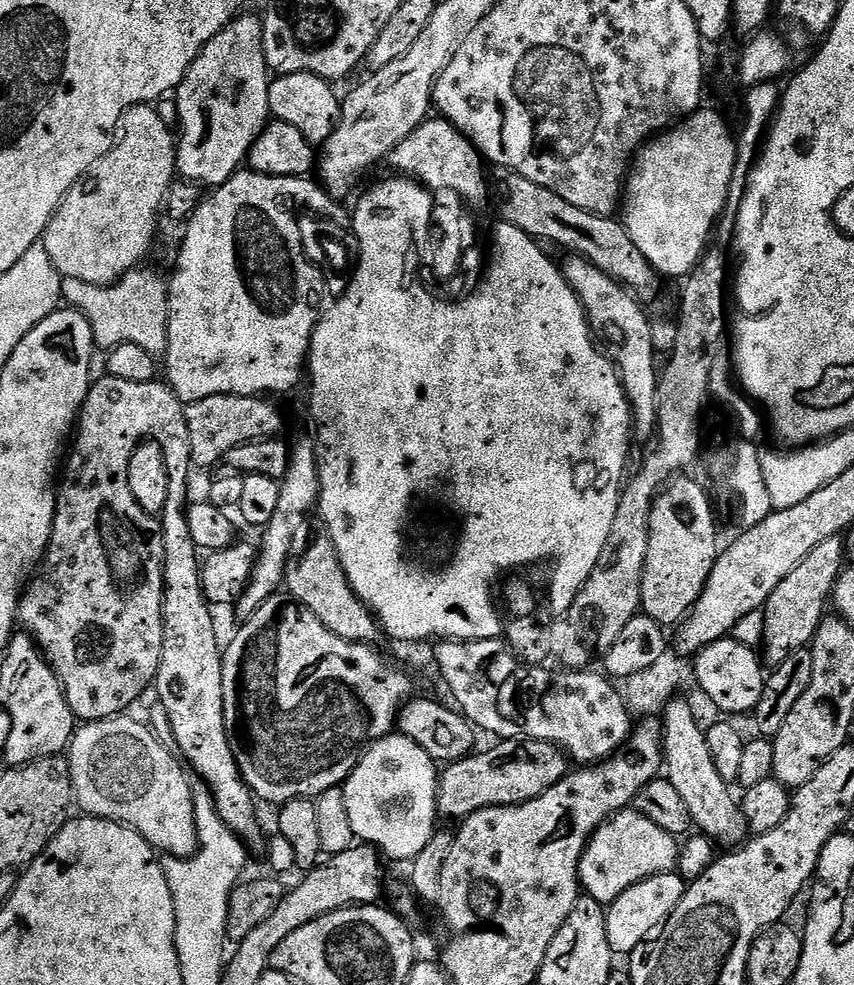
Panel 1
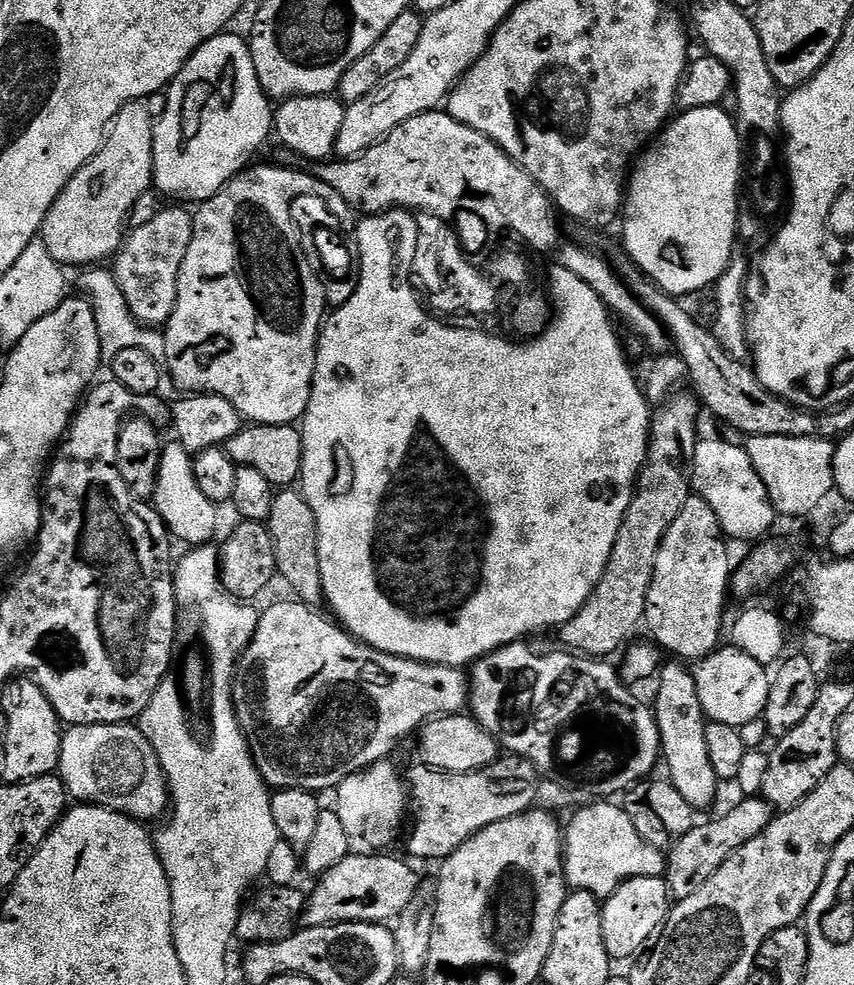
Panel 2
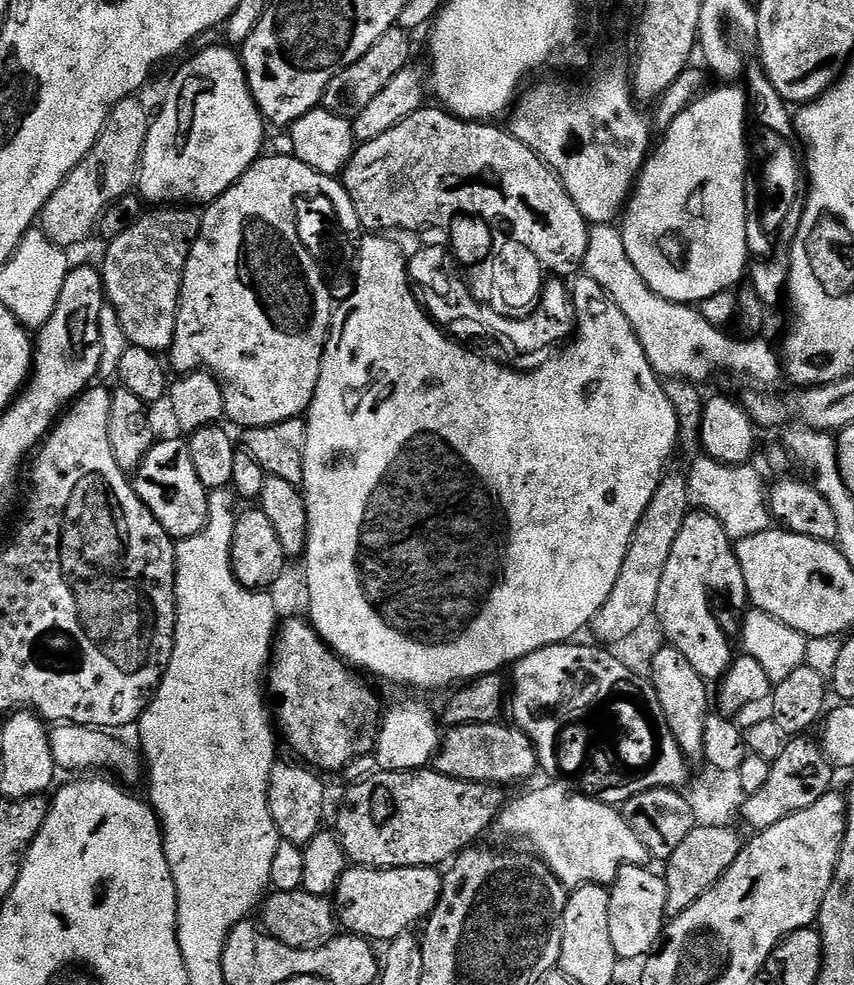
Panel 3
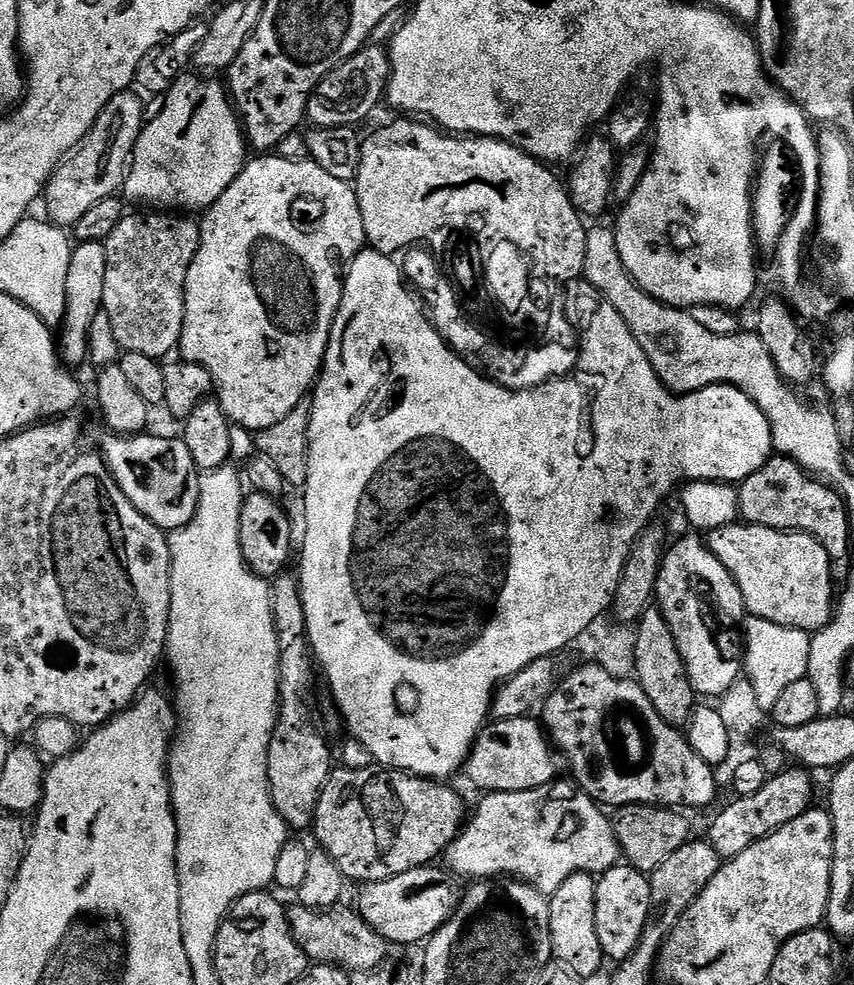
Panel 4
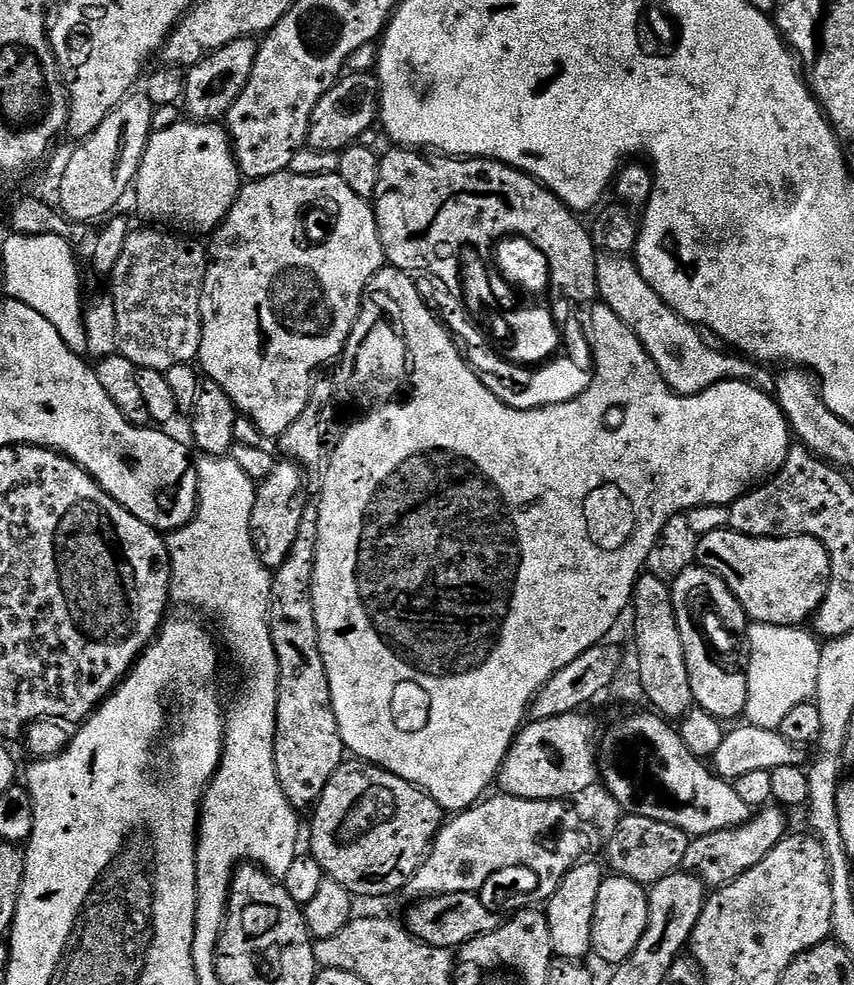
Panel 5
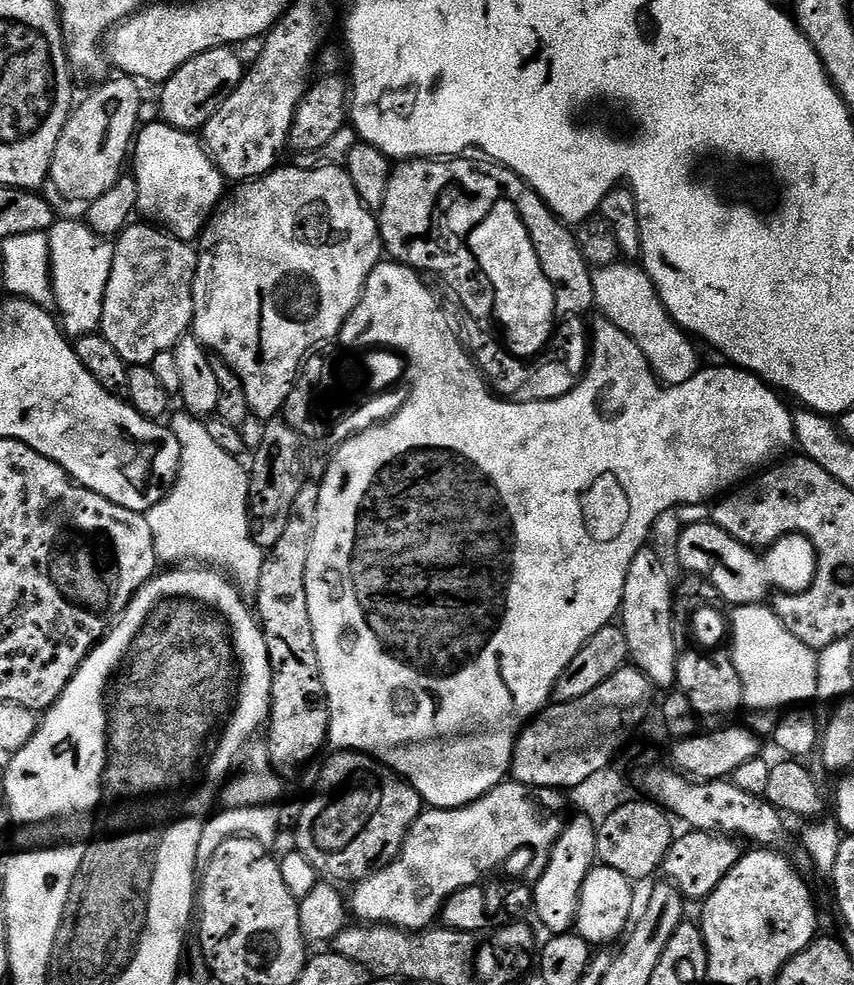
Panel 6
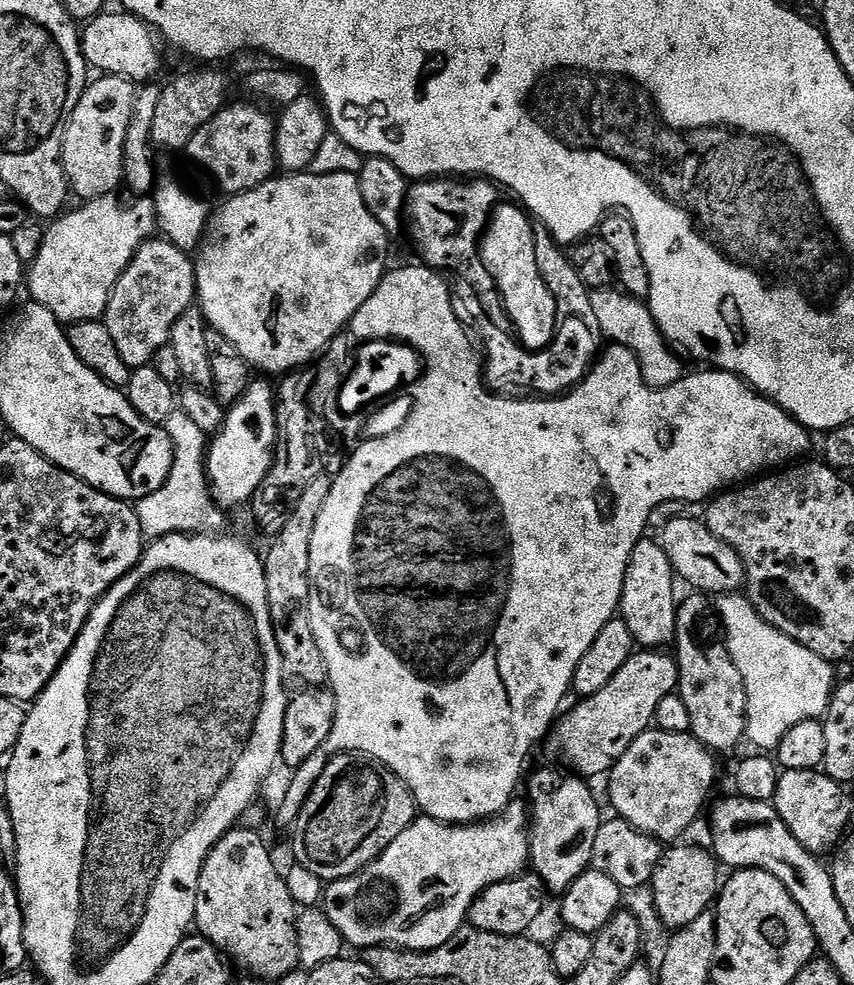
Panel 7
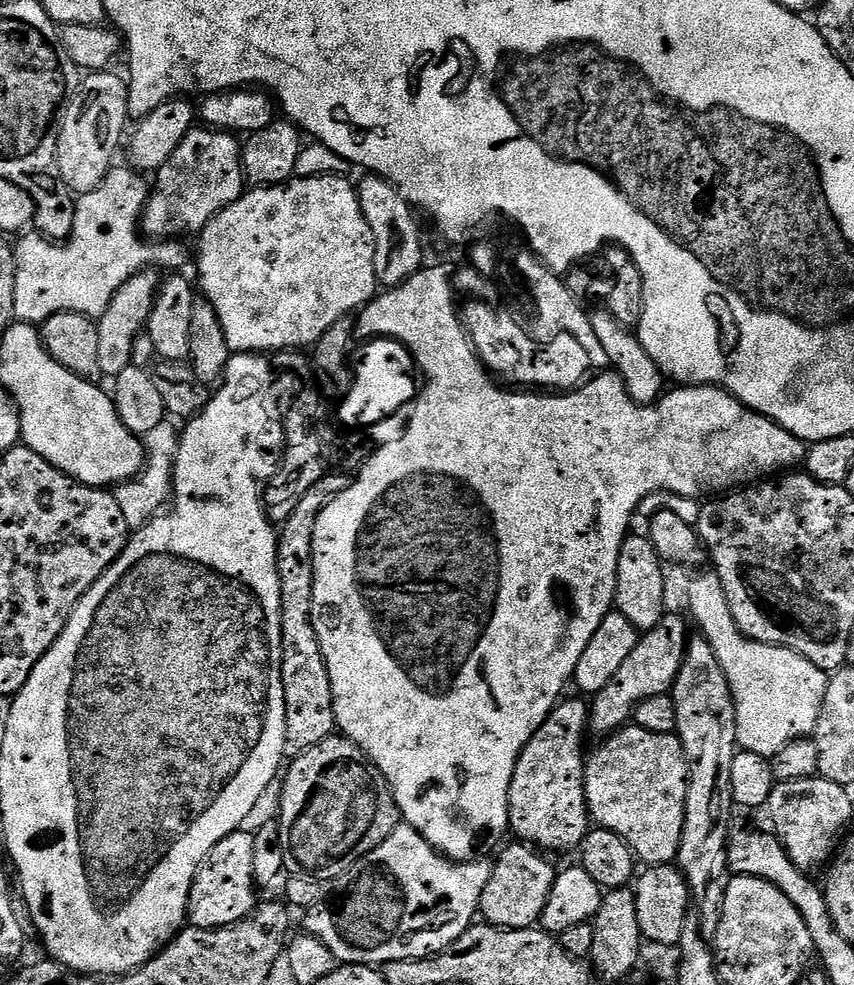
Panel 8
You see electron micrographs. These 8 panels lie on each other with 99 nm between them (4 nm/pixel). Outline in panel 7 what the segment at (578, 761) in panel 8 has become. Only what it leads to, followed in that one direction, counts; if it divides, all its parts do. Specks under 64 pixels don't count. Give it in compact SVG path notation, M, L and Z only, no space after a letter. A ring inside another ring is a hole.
M540 768L532 777L529 775L528 792L532 795L530 803L530 864L535 875L539 876L549 893L563 894L582 873L589 871L594 854L594 841L598 838L598 830L602 823L600 804L592 793L587 779L573 774L571 771L559 772L556 768Z

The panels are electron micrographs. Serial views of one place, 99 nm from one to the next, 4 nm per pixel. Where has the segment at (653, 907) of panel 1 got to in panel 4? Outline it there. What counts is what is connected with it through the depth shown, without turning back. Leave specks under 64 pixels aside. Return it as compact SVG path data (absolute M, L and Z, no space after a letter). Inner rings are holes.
M627 862L606 870L596 881L596 921L598 940L609 961L623 962L634 954L640 945L648 915L652 909L652 882L645 873L639 872Z

